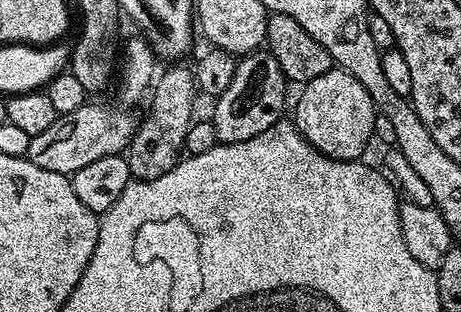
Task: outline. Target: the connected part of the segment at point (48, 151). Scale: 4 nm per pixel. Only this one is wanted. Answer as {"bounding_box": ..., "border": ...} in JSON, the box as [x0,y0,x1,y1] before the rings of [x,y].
{"bounding_box":[27,104,137,176],"border":[[[84,104],[77,108],[77,112],[56,118],[50,128],[45,128],[45,132],[33,136],[27,159],[37,164],[37,168],[70,176],[77,172],[77,168],[86,168],[93,164],[93,160],[101,160],[101,156],[123,154],[135,135],[137,118],[129,111],[118,110],[115,106],[91,105]]]}

